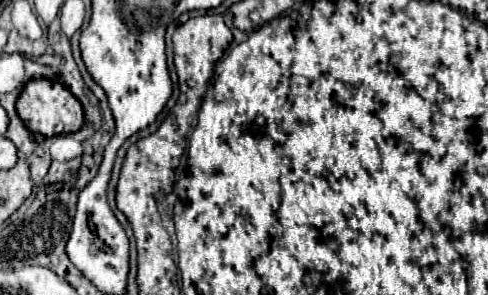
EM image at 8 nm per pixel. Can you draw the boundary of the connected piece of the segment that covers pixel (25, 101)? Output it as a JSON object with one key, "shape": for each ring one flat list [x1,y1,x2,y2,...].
{"shape":[[38,78,38,80,30,80,24,90,18,96,16,102,16,112,20,116,20,120,26,124,26,128,32,134,40,134,44,138,52,138,52,136,60,136,60,134,70,134,70,132,78,132,84,124,84,112,80,102,72,96,72,92,68,88,64,88,60,82,54,80,46,80,46,78]]}

